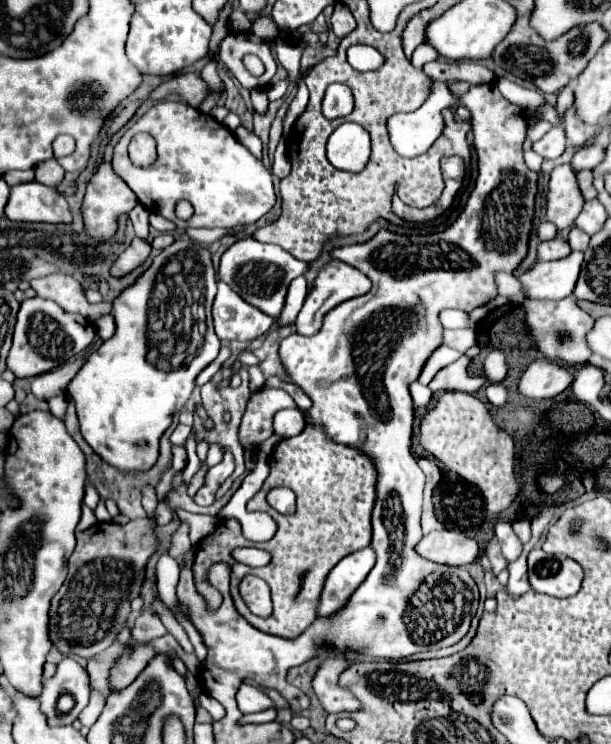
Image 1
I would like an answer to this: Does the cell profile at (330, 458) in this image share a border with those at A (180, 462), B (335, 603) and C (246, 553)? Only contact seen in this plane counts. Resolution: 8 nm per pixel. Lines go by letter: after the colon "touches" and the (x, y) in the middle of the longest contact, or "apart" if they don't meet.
A: apart
B: touches (329, 572)
C: touches (248, 564)

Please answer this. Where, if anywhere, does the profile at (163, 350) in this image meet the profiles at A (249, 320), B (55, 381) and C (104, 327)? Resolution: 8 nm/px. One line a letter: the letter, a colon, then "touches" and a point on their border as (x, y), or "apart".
A: touches (211, 309)
B: touches (75, 373)
C: touches (114, 328)

